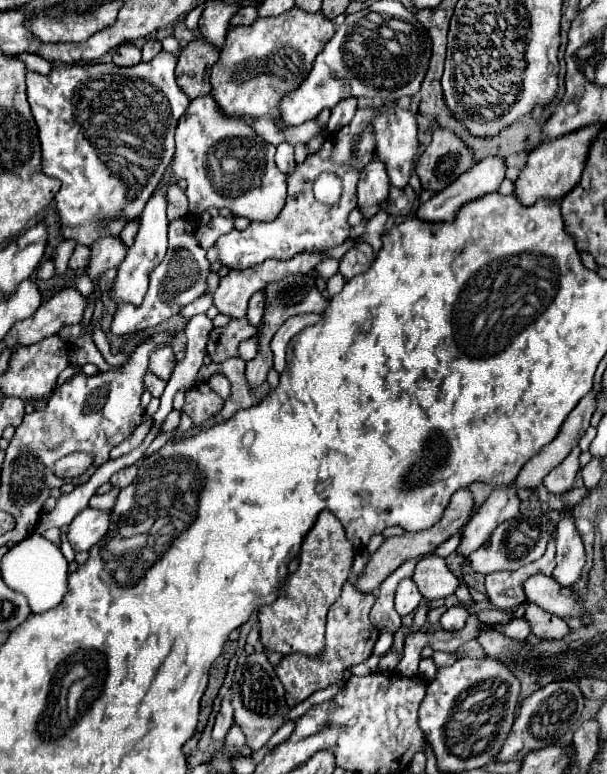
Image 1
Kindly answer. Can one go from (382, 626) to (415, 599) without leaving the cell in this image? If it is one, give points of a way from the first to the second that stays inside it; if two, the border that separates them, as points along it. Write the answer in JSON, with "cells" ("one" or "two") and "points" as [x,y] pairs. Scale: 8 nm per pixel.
{"cells":"two","points":[[402,617],[395,609],[395,593],[398,584],[402,580],[411,578]]}

